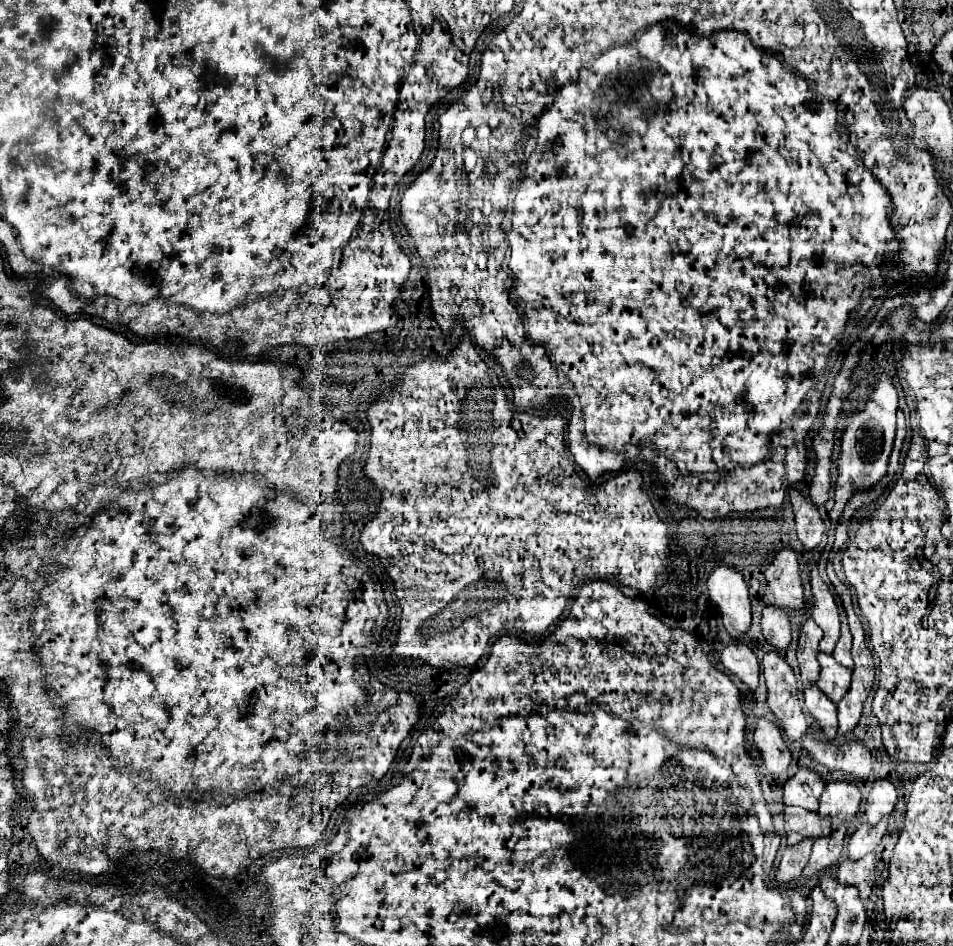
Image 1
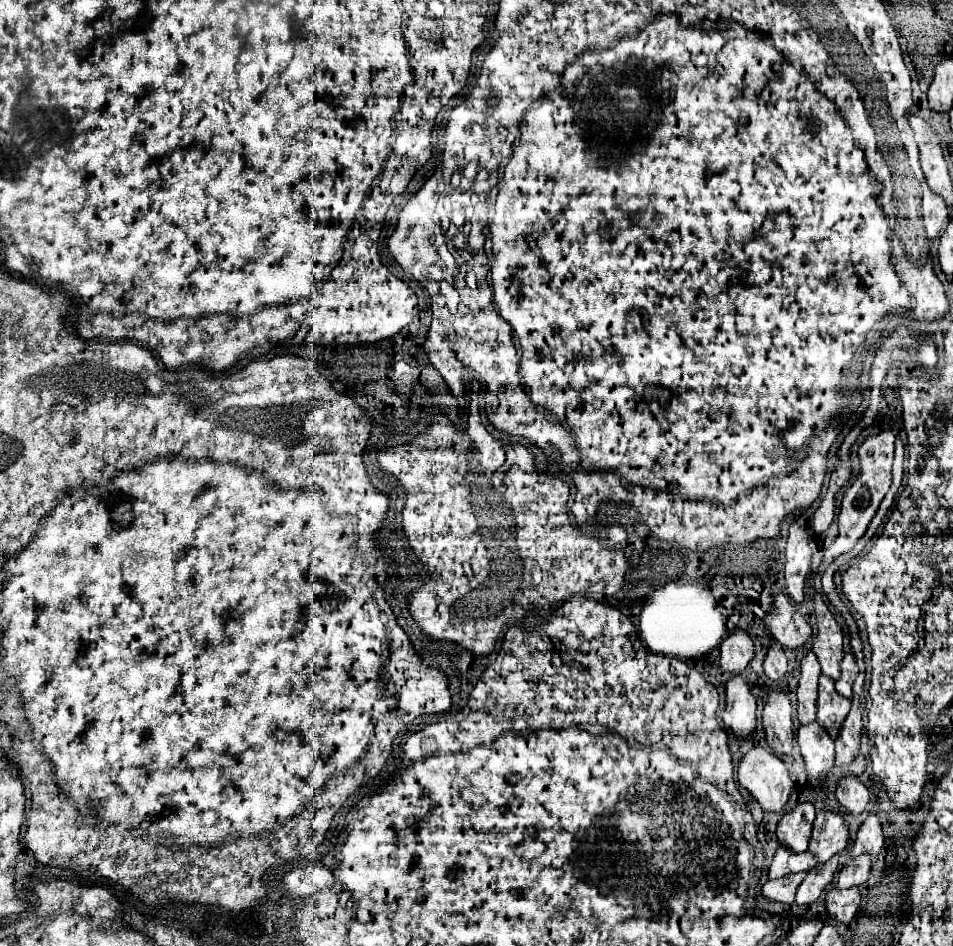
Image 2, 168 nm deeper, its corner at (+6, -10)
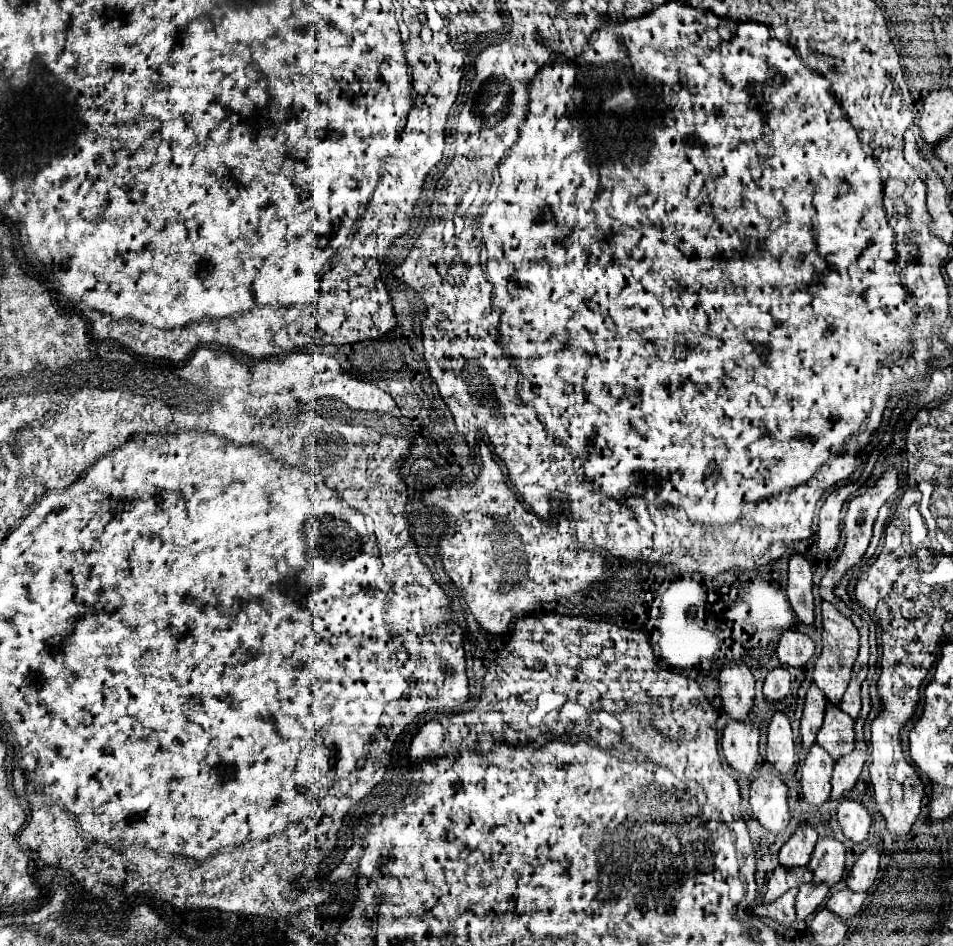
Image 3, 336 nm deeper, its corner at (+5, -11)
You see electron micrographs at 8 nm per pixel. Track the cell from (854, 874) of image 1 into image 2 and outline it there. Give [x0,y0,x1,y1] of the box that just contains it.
[826,890,860,924]

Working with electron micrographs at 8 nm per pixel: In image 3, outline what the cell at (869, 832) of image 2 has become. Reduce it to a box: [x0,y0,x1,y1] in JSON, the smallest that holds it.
[847,847,879,891]

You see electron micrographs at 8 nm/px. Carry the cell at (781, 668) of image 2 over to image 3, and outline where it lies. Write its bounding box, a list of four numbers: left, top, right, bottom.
[763,665,791,701]

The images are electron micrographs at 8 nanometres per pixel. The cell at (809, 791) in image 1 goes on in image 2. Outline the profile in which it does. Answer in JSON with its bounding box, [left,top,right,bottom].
[776,802,814,854]

